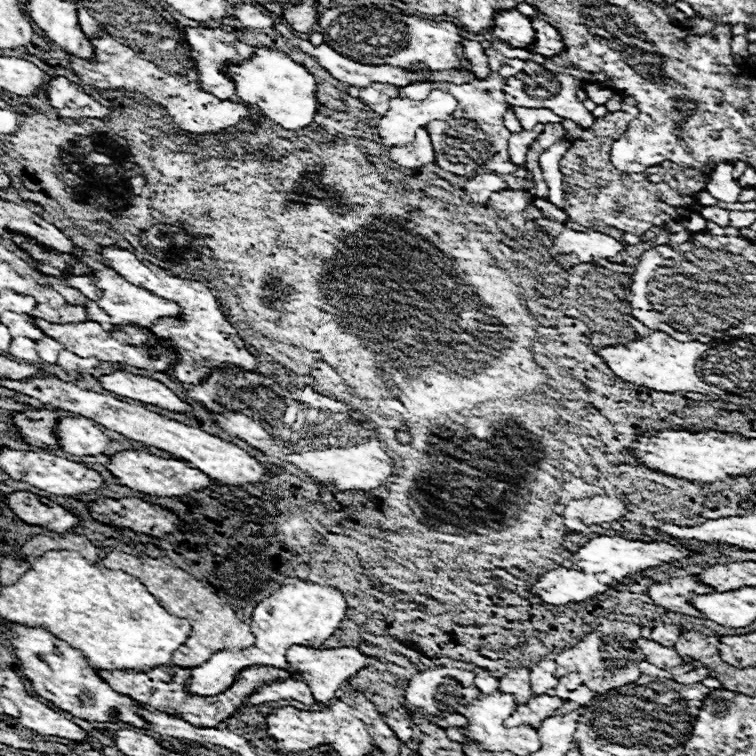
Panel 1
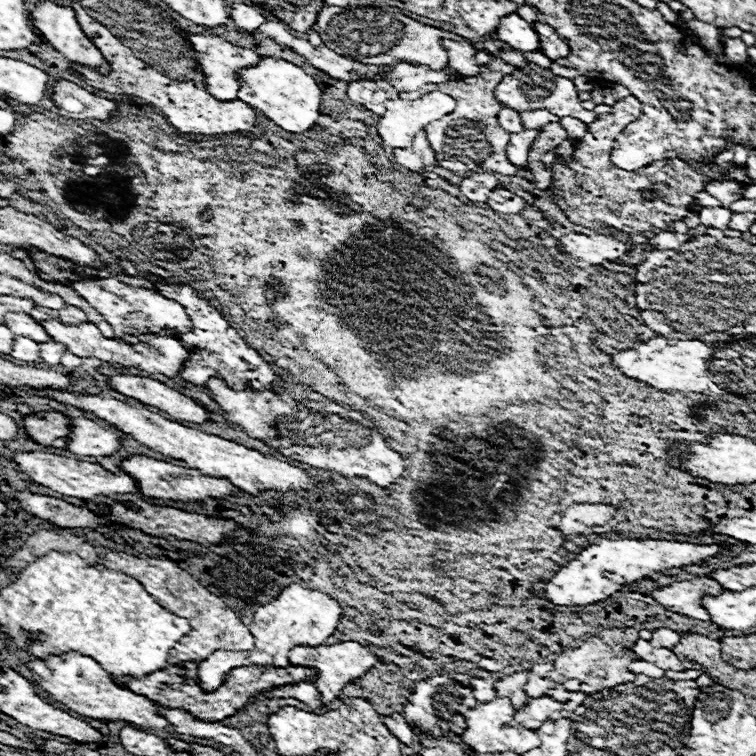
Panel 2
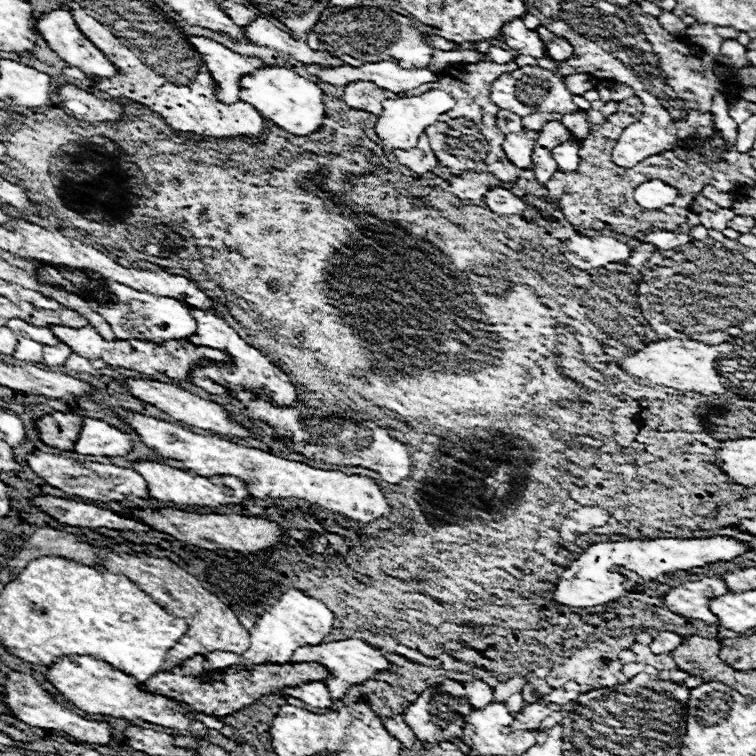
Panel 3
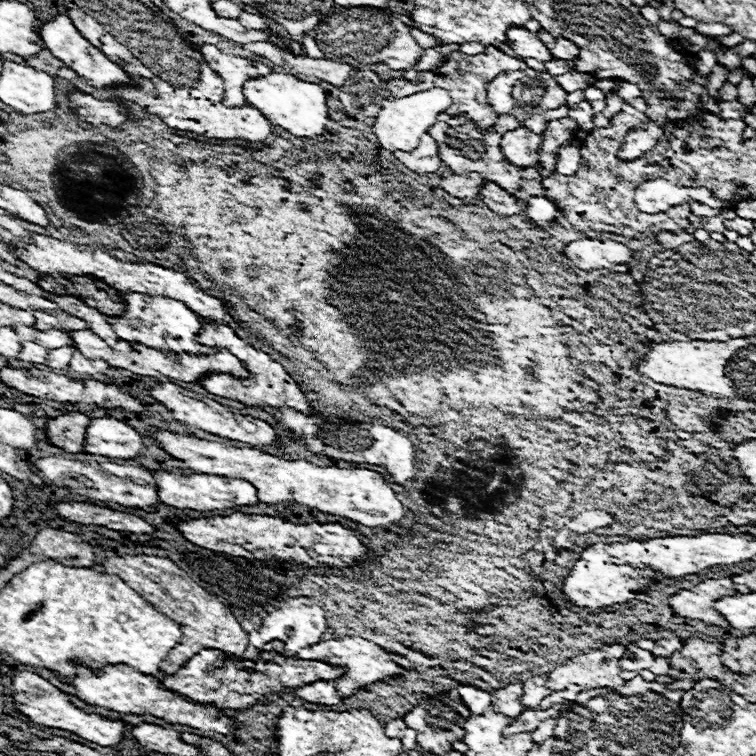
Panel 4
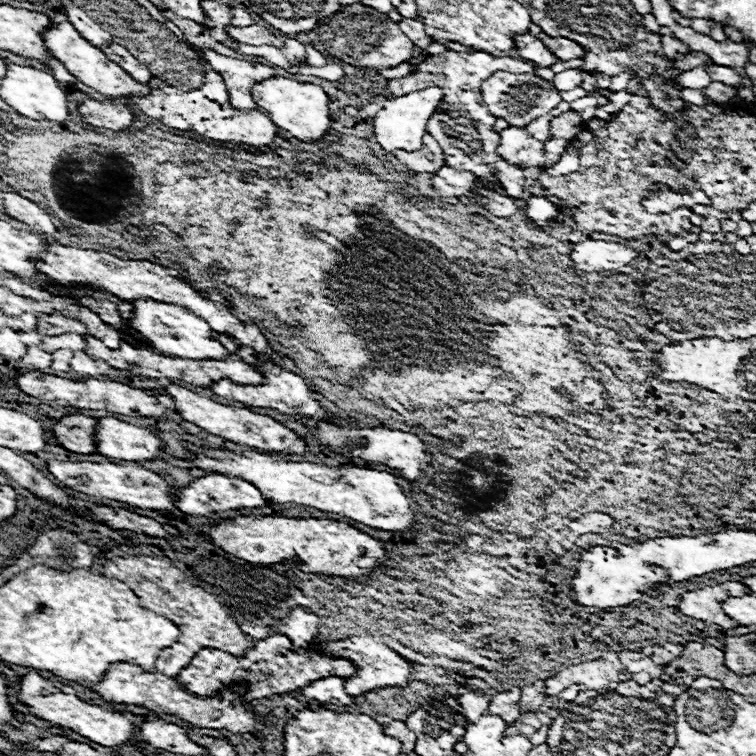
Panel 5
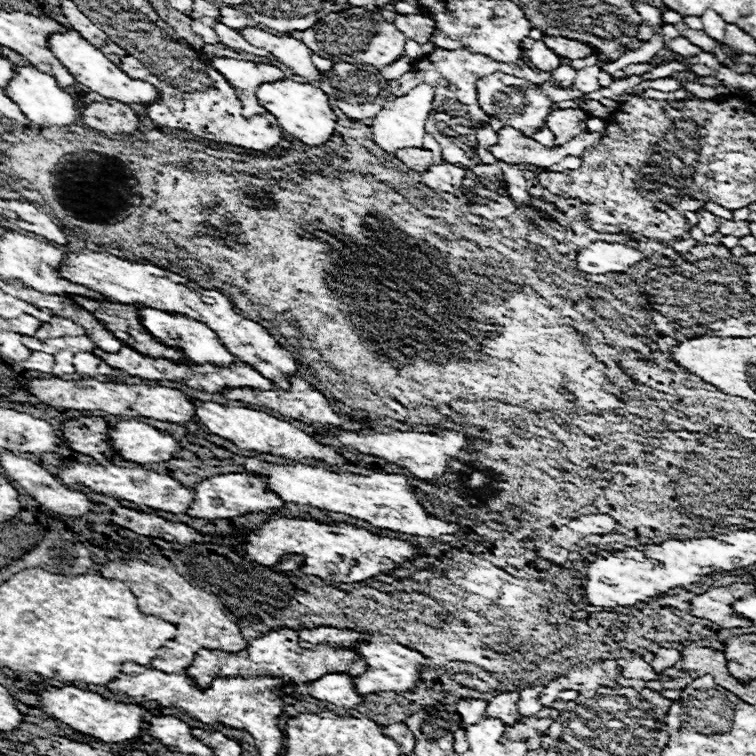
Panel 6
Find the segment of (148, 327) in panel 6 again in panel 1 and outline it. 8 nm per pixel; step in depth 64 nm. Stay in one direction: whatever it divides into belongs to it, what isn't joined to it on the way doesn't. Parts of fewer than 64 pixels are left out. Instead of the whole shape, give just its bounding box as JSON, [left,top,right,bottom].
[62,272,180,328]

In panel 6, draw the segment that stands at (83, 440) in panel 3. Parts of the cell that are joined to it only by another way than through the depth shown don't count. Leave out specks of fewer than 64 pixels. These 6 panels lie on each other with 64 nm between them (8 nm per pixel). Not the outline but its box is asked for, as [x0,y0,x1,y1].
[108,420,178,464]

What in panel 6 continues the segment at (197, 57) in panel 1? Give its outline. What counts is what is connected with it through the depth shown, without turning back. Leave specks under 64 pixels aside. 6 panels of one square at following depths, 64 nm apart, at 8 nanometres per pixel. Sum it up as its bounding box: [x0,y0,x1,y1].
[210,58,284,117]

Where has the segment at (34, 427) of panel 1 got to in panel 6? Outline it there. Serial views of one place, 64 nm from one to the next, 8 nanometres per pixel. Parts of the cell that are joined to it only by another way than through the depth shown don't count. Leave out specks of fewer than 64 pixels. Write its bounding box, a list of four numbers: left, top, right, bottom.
[60,416,114,460]

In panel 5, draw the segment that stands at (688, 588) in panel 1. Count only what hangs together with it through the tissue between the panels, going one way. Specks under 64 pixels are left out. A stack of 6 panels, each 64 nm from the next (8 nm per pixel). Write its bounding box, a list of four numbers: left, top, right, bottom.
[678,580,744,630]

